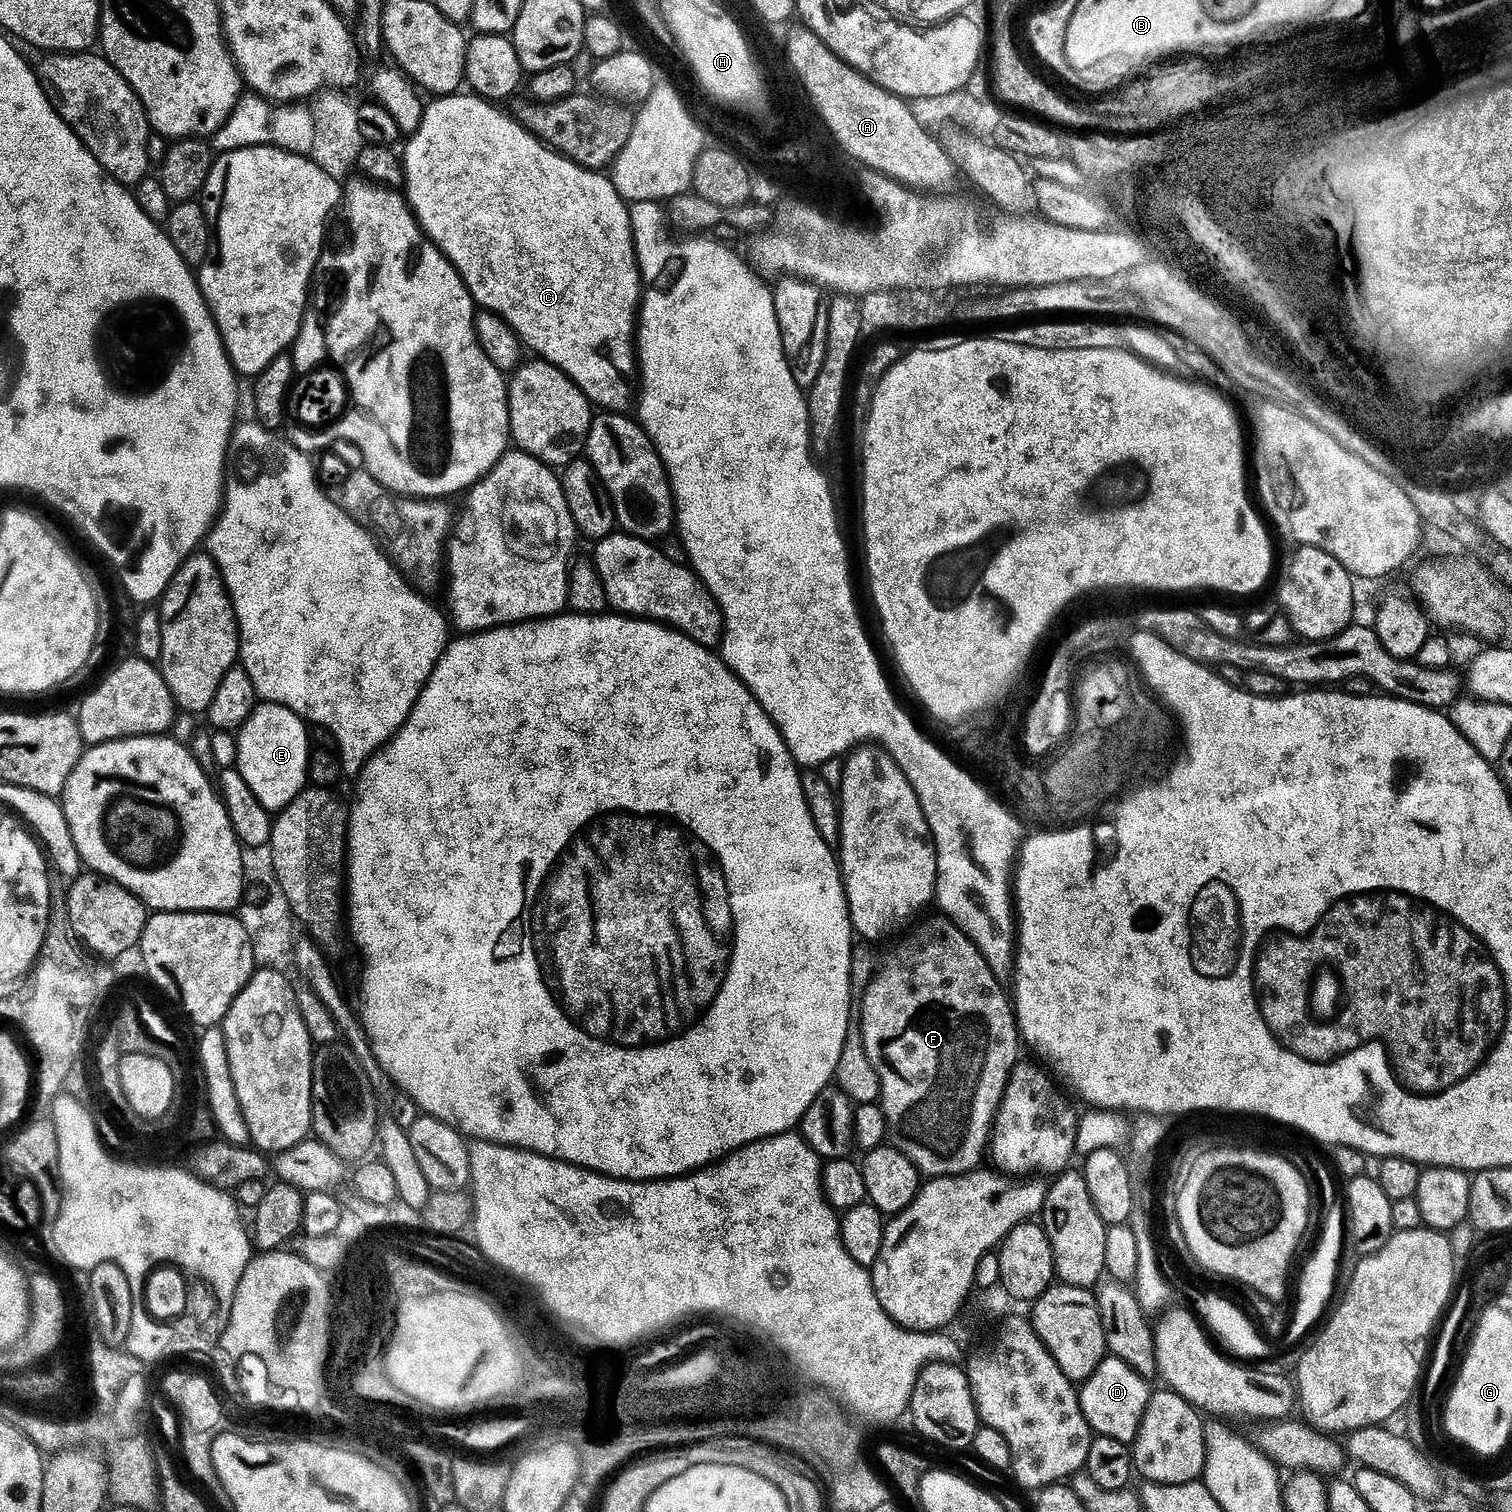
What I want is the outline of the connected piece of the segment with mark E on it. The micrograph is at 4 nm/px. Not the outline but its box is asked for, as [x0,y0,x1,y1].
[236,702,310,814]

